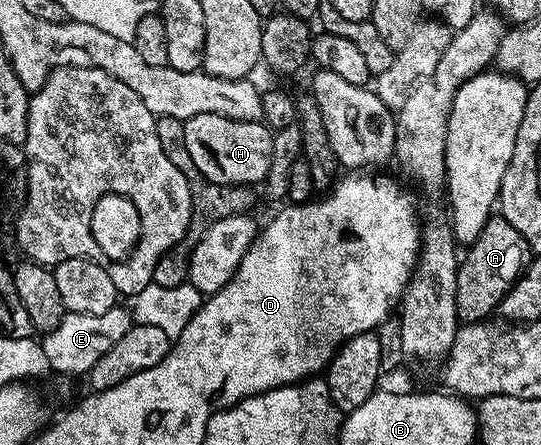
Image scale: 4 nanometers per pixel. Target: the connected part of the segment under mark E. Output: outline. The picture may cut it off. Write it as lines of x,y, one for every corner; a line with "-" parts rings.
116,305
109,309
109,313
97,313
96,315
86,315
85,313
67,313
64,314
61,325
57,329
46,332
42,336
41,346
45,353
45,361
52,372
60,371
60,376
79,377
86,376
87,372
97,365
100,357
105,357
125,333
133,326
132,312
123,305

